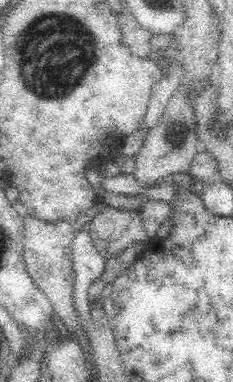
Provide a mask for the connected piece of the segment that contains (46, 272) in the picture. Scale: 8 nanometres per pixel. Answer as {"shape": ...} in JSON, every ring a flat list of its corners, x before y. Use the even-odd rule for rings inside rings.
{"shape":[[27,214,24,221,24,260,26,269,36,286,52,303,54,313,60,316,69,331,77,332,77,314,73,310,71,291,73,289,73,272,71,271,70,253,76,232,71,224,49,224]]}

